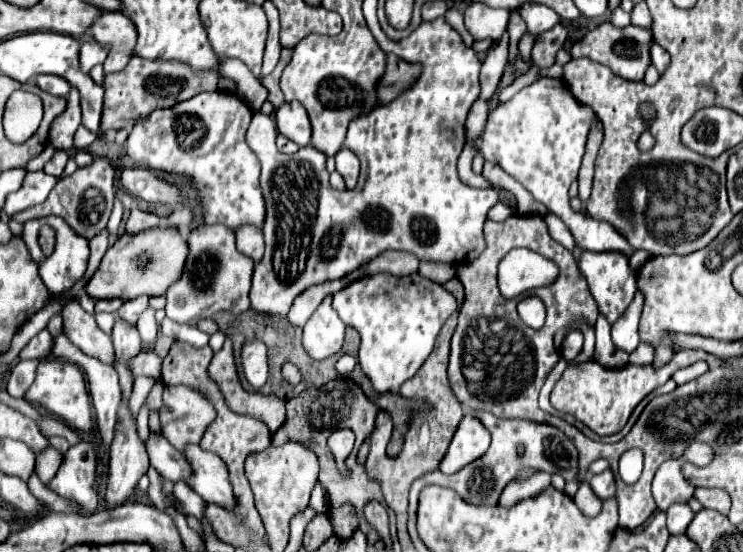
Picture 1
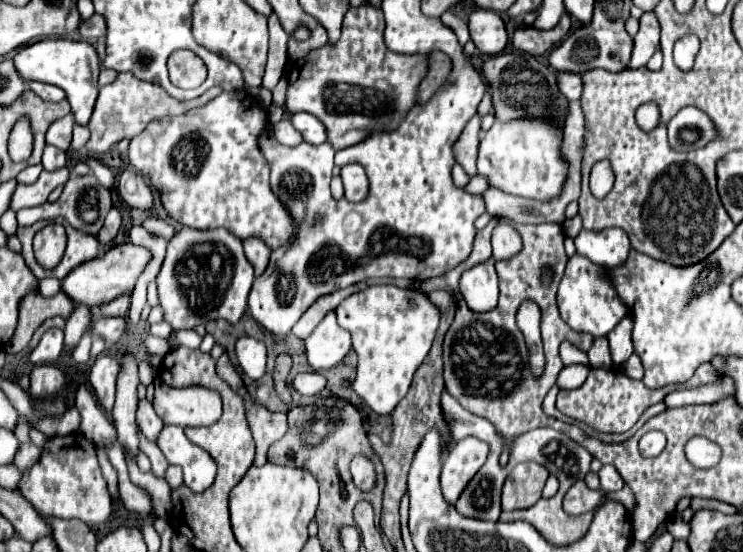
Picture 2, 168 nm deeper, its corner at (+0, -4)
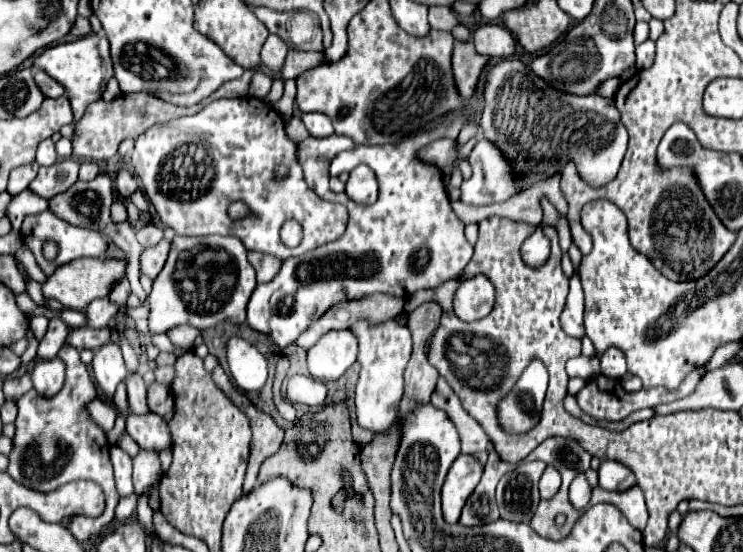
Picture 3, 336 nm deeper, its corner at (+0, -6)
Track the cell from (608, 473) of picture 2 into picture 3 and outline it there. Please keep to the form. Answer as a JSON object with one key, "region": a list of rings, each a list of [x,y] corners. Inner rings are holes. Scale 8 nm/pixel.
{"region":[[[603,461],[599,467],[599,485],[607,491],[625,491],[635,485],[635,475],[617,461]]]}

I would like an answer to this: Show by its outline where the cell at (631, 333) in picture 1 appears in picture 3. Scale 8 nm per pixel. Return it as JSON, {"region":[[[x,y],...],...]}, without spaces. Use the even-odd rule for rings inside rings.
{"region":[[[611,347],[609,351],[605,351],[605,355],[601,355],[601,373],[613,379],[621,379],[627,373],[625,355],[621,355],[617,347]]]}

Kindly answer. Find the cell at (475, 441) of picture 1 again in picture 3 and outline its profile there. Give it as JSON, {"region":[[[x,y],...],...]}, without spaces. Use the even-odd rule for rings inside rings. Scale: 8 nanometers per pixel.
{"region":[[[461,453],[457,461],[453,461],[447,479],[443,483],[443,517],[447,523],[457,523],[461,509],[467,497],[477,487],[483,473],[483,465],[475,455]]]}

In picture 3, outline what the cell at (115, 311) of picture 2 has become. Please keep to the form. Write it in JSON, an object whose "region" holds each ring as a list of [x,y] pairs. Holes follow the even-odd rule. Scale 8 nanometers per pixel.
{"region":[[[123,279],[121,283],[117,283],[117,287],[113,287],[113,291],[109,293],[109,299],[111,299],[111,303],[115,303],[115,305],[119,305],[119,307],[125,307],[125,301],[127,301],[129,295],[131,295],[129,281]]]}

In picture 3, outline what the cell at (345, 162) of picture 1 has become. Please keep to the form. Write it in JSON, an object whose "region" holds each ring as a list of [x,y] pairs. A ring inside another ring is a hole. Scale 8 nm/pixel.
{"region":[[[359,165],[349,173],[345,193],[359,205],[373,205],[377,201],[377,179],[367,165]]]}

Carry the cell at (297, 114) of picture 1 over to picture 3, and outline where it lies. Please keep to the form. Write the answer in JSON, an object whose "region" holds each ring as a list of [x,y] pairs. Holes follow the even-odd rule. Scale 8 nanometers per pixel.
{"region":[[[303,113],[303,123],[311,137],[329,137],[333,135],[333,123],[323,113]]]}

